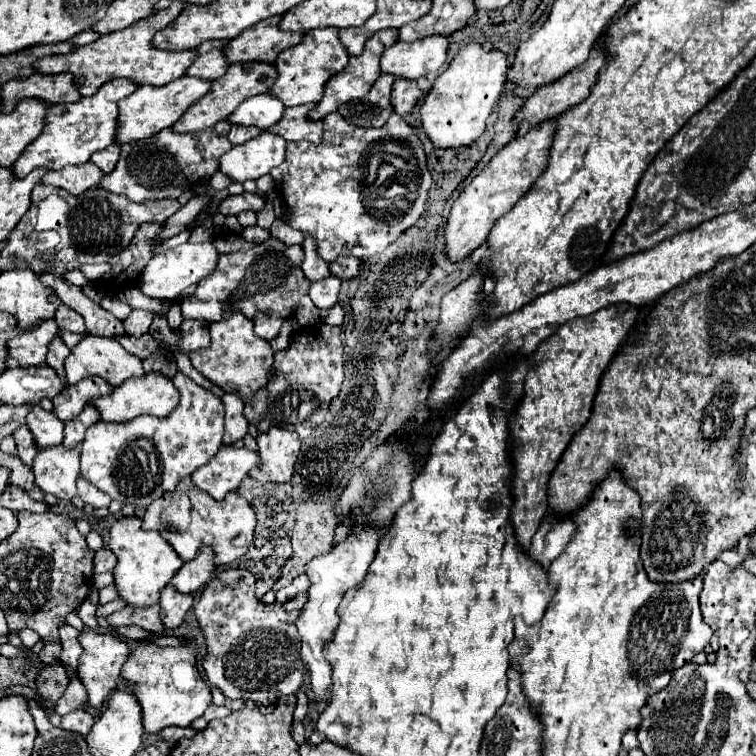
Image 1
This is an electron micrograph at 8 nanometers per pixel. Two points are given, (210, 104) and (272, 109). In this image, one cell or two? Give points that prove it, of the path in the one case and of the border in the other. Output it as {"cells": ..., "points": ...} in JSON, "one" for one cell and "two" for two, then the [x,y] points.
{"cells":"two","points":[[228,120],[229,115],[236,111],[243,101],[248,100],[249,97],[270,92]]}

